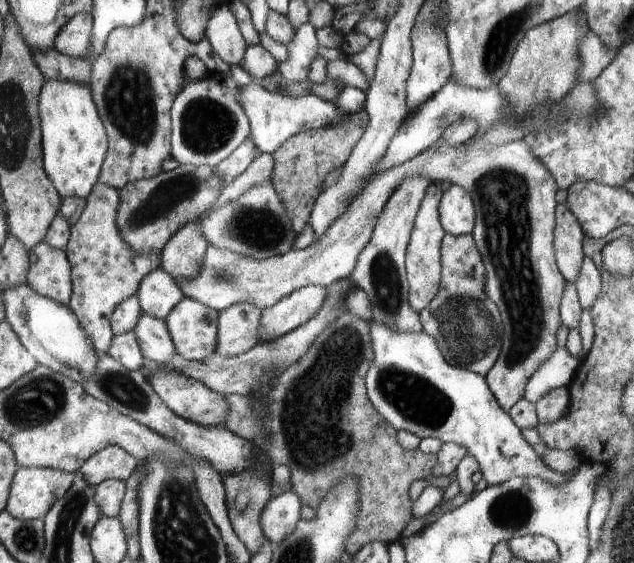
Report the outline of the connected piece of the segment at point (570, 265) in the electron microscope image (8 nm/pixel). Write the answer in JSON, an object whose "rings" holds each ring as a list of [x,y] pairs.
{"rings":[[[565,204],[556,205],[553,249],[559,273],[567,283],[575,283],[581,269],[585,233]]]}

